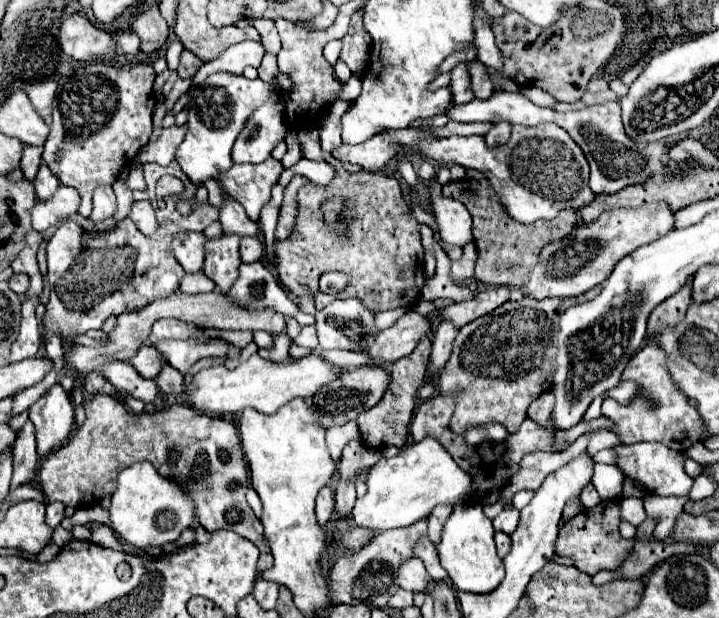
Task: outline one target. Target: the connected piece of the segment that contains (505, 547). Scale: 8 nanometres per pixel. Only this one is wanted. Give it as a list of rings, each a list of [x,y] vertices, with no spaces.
[[[497,531],[495,533],[495,545],[497,545],[497,555],[505,557],[509,553],[509,547],[511,547],[511,537],[501,533],[501,531]]]

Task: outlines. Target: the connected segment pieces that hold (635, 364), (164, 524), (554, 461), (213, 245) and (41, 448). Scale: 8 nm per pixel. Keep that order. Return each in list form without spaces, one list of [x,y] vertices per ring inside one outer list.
[[[655,343],[639,349],[637,355],[627,363],[621,379],[633,379],[643,387],[643,397],[635,399],[631,405],[623,407],[613,399],[603,401],[603,415],[615,421],[615,433],[621,443],[641,443],[641,441],[657,441],[657,443],[697,443],[701,439],[701,417],[697,409],[687,403],[687,397],[675,389],[667,369],[665,355],[657,349]]]
[[[139,461],[125,467],[117,477],[117,491],[113,493],[109,507],[111,529],[119,541],[131,547],[151,547],[175,541],[195,521],[193,503],[173,481],[161,477],[149,461]]]
[[[587,435],[579,437],[563,453],[529,453],[529,455],[525,455],[519,463],[515,477],[501,490],[503,497],[494,504],[483,505],[485,515],[493,520],[504,510],[506,504],[512,503],[514,495],[521,489],[537,491],[549,473],[557,471],[559,467],[563,467],[565,463],[569,463],[573,457],[577,457],[579,453],[583,453],[587,449],[587,439],[589,439]]]
[[[221,235],[207,239],[205,243],[205,267],[203,273],[215,281],[217,289],[225,293],[237,281],[239,257],[239,235]]]
[[[59,383],[47,389],[45,395],[29,407],[29,419],[35,425],[39,455],[47,455],[51,449],[69,439],[75,413],[69,395]]]

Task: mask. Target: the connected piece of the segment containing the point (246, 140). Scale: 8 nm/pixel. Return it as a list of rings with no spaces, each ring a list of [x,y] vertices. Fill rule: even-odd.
[[[273,93],[245,123],[233,145],[233,163],[261,163],[285,137],[285,109],[279,93]]]

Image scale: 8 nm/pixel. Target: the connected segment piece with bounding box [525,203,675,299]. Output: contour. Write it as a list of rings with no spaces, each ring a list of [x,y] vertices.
[[[645,203],[635,209],[605,211],[593,223],[575,227],[569,237],[543,247],[537,265],[529,275],[529,283],[525,285],[527,295],[535,299],[577,297],[603,283],[617,261],[621,261],[625,255],[667,235],[673,229],[673,223],[675,213],[667,203]]]

